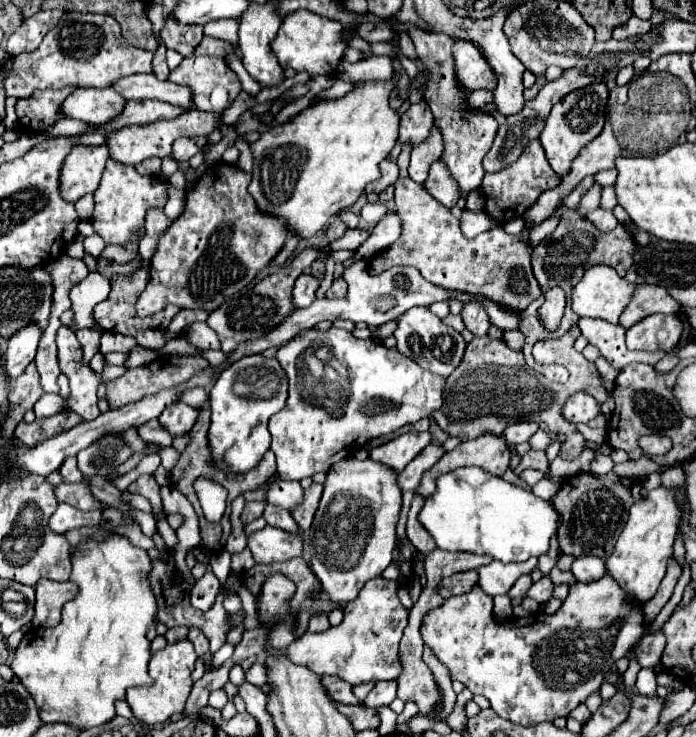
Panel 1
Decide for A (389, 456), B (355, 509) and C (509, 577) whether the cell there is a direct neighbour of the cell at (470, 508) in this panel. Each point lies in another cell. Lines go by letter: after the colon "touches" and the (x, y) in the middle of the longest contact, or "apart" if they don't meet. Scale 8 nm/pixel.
A: apart
B: apart
C: touches (515, 562)

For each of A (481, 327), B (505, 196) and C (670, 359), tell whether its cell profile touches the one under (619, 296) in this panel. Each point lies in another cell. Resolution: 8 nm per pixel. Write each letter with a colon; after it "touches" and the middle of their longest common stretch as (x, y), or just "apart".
A: apart
B: apart
C: apart

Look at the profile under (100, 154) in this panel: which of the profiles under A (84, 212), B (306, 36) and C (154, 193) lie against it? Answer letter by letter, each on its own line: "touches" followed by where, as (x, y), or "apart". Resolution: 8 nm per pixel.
A: touches (83, 196)
B: apart
C: touches (101, 175)

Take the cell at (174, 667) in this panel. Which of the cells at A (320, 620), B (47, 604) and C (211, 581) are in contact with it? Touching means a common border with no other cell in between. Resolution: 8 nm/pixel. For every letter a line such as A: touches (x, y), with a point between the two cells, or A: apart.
A: apart
B: apart
C: apart

